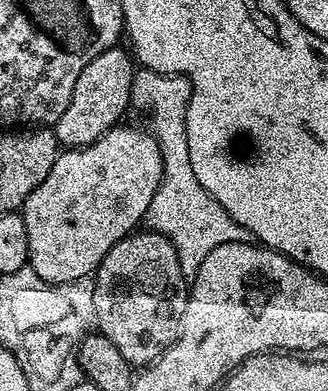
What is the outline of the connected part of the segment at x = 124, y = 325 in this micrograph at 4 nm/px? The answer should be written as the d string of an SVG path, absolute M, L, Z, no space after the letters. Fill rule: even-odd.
M137 229L102 257L94 273L95 326L114 341L126 361L144 369L156 362L180 335L180 318L186 313L190 283L178 265L176 246L165 235Z

